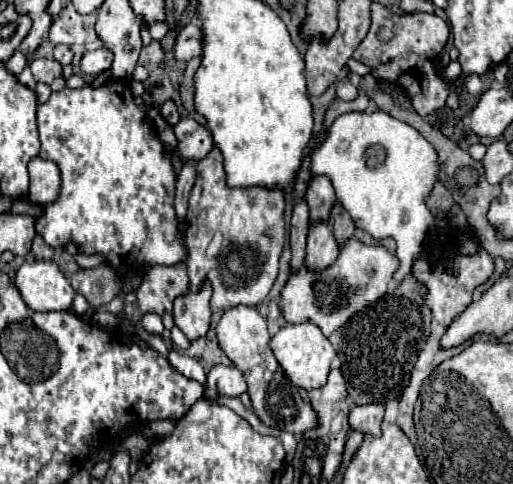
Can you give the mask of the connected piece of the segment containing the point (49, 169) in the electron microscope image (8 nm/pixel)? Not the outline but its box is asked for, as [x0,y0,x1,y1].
[28,156,60,206]

